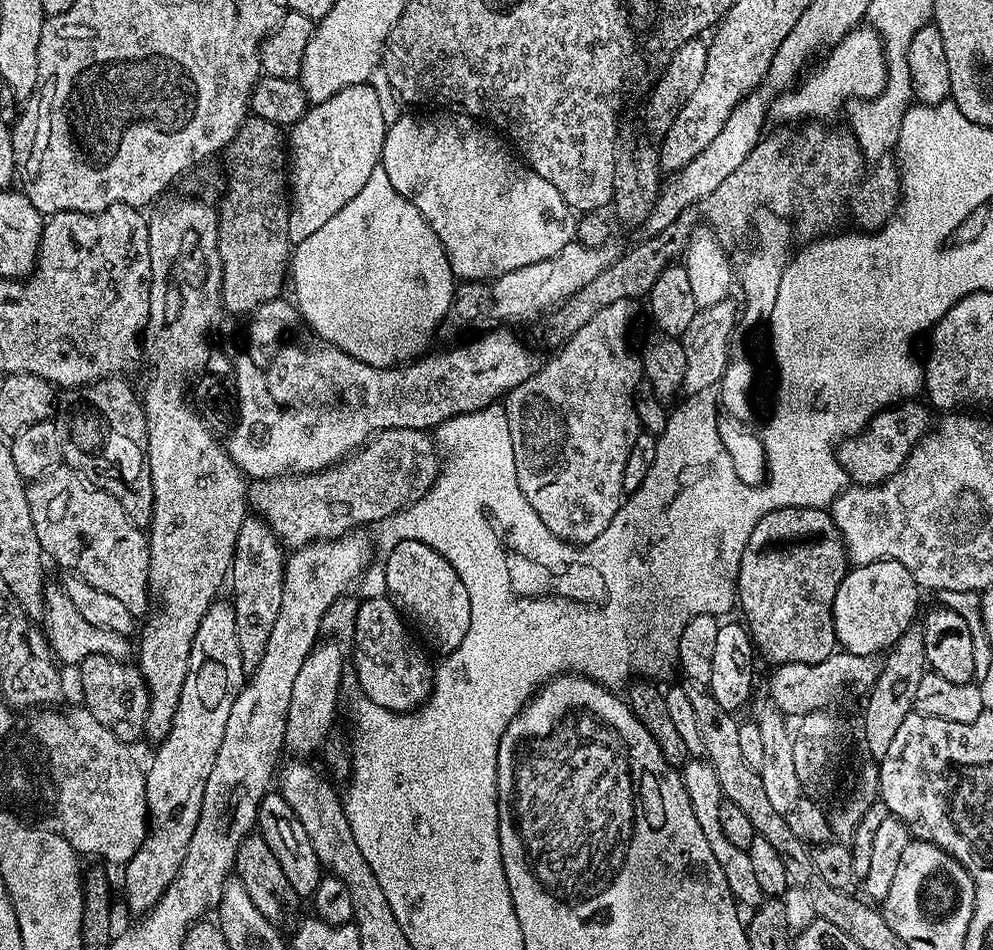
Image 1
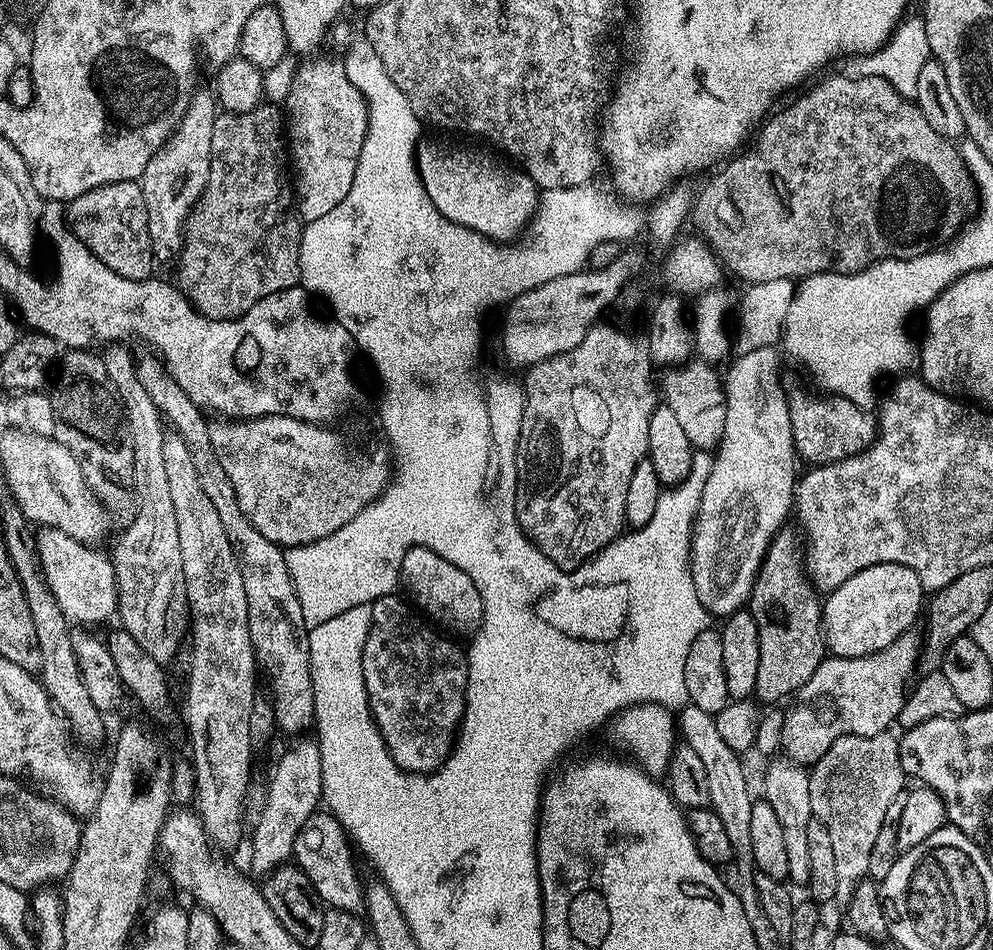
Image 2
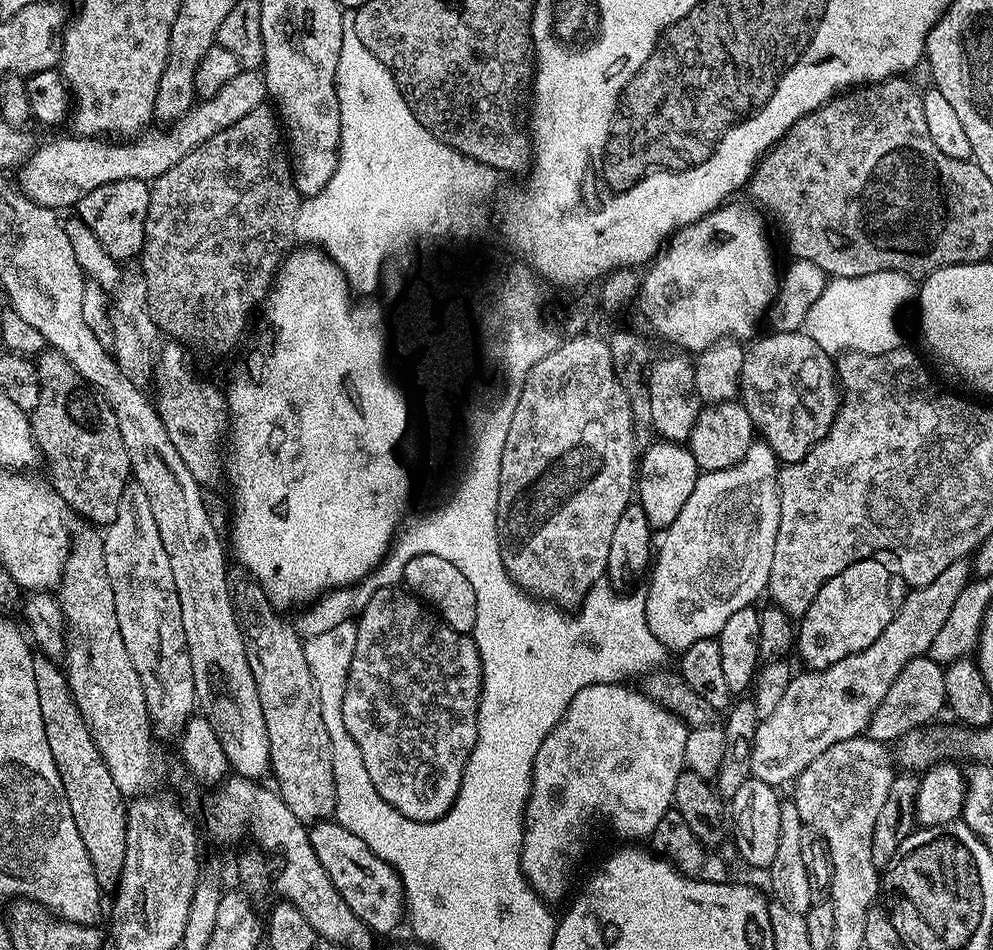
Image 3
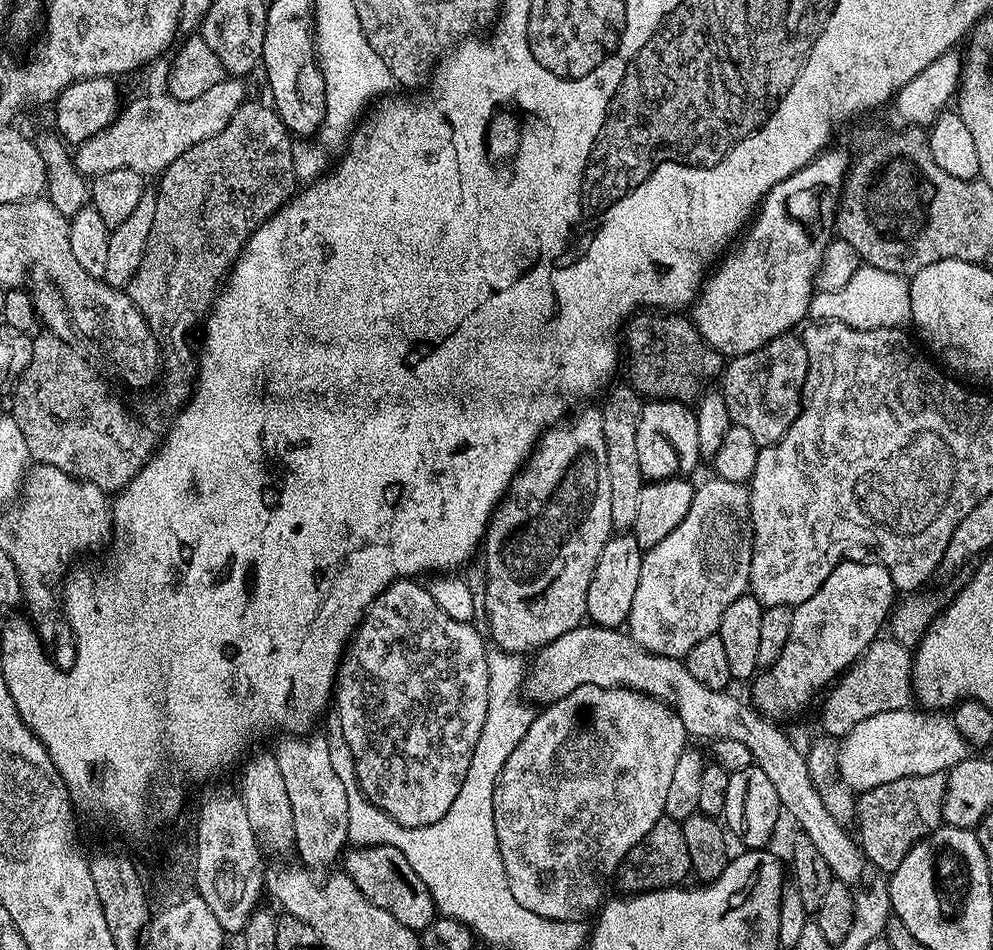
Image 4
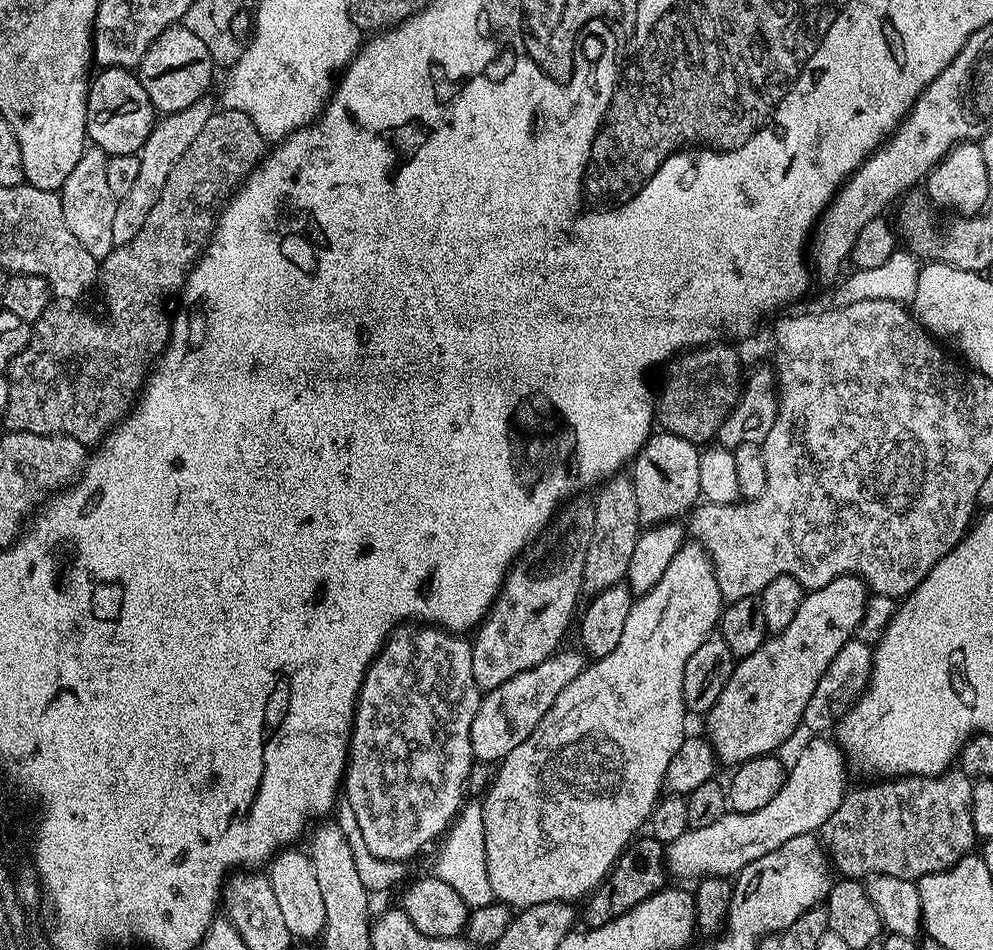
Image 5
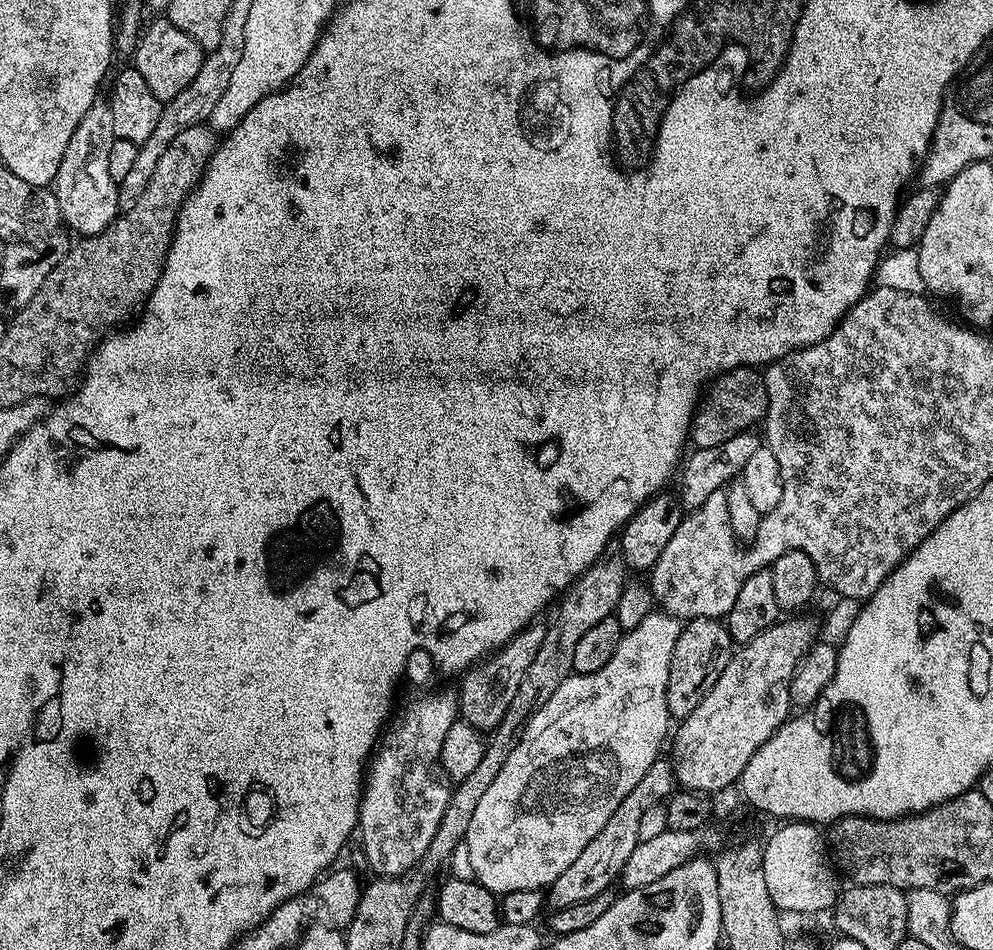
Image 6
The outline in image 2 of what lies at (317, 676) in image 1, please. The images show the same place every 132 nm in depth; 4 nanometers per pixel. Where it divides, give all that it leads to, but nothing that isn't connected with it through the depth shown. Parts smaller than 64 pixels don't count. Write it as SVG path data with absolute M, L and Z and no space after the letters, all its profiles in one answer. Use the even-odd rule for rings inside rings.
M313 739L300 740L281 756L270 780L262 812L252 832L250 864L253 875L267 875L293 855L296 836L307 825L312 813L317 811L322 795L319 743Z

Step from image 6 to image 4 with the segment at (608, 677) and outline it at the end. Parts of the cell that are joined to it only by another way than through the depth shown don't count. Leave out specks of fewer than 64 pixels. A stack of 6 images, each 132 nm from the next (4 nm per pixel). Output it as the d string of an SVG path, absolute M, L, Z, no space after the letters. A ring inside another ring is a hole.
M719 478L711 479L706 481L704 485L699 485L696 488L694 498L690 502L690 510L686 512L686 518L662 542L649 547L644 552L642 574L638 578L638 591L634 593L634 606L630 606L627 627L630 629L630 635L633 640L654 655L687 657L688 652L694 650L694 646L698 646L698 642L702 642L702 638L717 635L717 629L720 627L726 608L738 597L745 595L750 588L748 579L750 578L750 568L752 566L752 494L749 485L739 484L738 482L726 482ZM593 684L582 686L571 692L565 700L559 700L557 704L545 707L541 712L529 726L527 734L514 750L514 754L510 754L510 758L506 760L500 781L496 783L494 828L498 834L498 850L502 854L506 878L510 882L510 894L514 894L514 899L521 906L526 906L526 910L534 910L534 914L547 920L584 922L589 919L588 915L591 917L601 907L608 879L611 881L617 875L631 848L646 838L654 824L664 816L666 793L670 791L674 766L678 766L678 758L682 758L690 737L678 714L667 704L655 700L652 696L645 696L642 692L633 692L630 688L599 688Z

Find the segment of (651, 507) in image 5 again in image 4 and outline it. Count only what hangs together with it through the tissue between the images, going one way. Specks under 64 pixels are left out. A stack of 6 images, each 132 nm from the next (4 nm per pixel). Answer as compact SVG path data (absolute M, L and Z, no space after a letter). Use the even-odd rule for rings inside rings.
M648 400L642 410L642 420L638 427L639 463L645 481L670 480L679 477L681 474L692 474L696 463L701 463L698 446L698 422L696 413L687 404L680 404L677 400Z

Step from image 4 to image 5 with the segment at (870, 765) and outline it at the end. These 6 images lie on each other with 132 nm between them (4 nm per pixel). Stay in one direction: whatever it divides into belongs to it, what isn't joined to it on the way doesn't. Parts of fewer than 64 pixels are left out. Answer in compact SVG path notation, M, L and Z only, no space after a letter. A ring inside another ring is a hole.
M812 738L812 741L801 750L796 756L796 765L790 768L787 773L784 786L778 790L778 794L774 798L770 798L770 802L766 802L766 806L762 806L762 810L754 810L753 812L725 812L722 818L718 818L718 822L710 822L710 826L698 826L697 828L689 827L686 834L682 834L682 838L674 838L674 842L670 842L664 849L664 863L667 871L674 877L676 876L692 876L691 878L703 878L705 876L726 876L735 877L750 862L754 862L758 858L762 858L762 854L770 854L770 850L778 850L778 846L782 846L782 842L790 842L790 838L798 838L798 834L816 834L821 831L823 823L830 818L830 814L838 809L838 806L845 798L848 784L848 772L844 769L846 765L846 756L839 744L832 738Z

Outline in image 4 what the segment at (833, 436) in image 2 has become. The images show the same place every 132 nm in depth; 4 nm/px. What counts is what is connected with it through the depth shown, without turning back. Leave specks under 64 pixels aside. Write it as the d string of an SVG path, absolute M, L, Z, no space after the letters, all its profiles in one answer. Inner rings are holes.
M796 334L779 336L758 350L750 350L750 354L731 357L722 373L722 393L731 423L750 430L761 446L776 444L798 418L807 373L806 346Z

